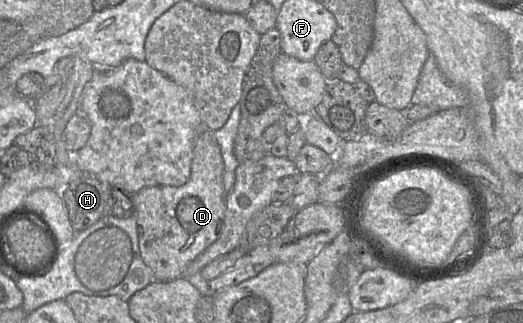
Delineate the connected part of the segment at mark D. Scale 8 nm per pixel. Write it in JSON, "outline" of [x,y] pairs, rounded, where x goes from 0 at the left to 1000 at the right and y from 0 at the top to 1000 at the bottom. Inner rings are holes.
{"outline":[[[386,390],[375,421],[363,554],[348,576],[296,576],[258,604],[266,768],[296,870],[352,858],[359,820],[423,728],[432,656],[428,498],[409,406]]]}

